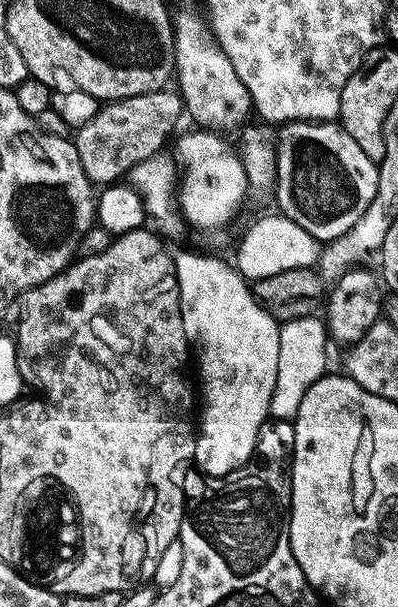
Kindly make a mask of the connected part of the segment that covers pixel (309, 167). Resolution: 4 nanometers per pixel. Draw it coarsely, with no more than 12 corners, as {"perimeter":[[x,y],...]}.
{"perimeter":[[330,121],[281,124],[276,205],[317,243],[370,207],[378,165]]}

